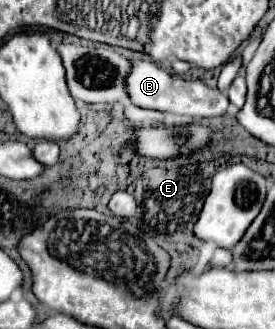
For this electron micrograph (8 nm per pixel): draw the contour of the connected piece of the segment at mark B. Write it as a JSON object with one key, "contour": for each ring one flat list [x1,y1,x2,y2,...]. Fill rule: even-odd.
{"contour":[[133,60,131,72,127,74,127,80,125,80,125,88,135,106,161,110,169,114,211,118,211,116,223,116,229,108,227,94,219,92,217,88,209,88,201,80,183,80,181,76,173,76,149,60]]}

